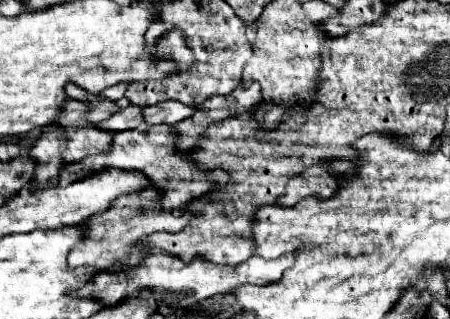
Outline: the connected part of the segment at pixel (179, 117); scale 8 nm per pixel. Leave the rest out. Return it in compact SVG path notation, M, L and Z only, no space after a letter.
M168 100L164 104L156 104L156 106L148 106L144 110L144 120L146 124L170 124L176 126L178 122L182 122L184 118L192 116L192 112L196 112L196 108L188 108L186 104L176 104L174 100Z

